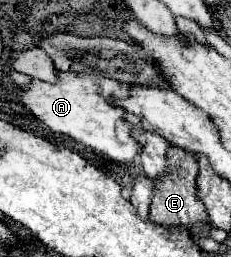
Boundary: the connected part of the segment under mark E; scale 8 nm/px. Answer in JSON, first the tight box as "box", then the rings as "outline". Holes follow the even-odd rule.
{"box":[149,145,209,231],"outline":[[[169,145],[165,175],[161,175],[153,187],[153,197],[151,197],[151,205],[149,205],[149,219],[155,223],[169,225],[169,227],[173,227],[173,225],[185,227],[189,231],[205,229],[209,225],[209,219],[205,217],[205,209],[199,203],[195,177],[197,177],[197,157],[189,151],[185,153],[185,149],[181,149],[177,145]],[[181,171],[189,171],[189,173],[185,177],[181,177]]]}

